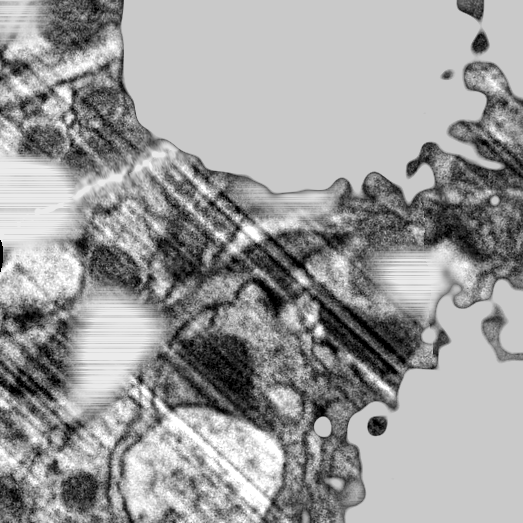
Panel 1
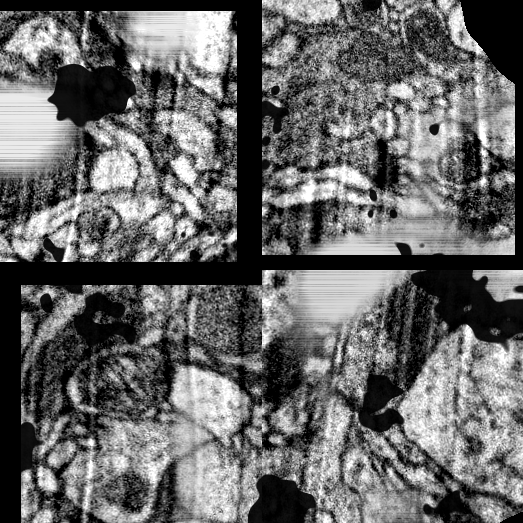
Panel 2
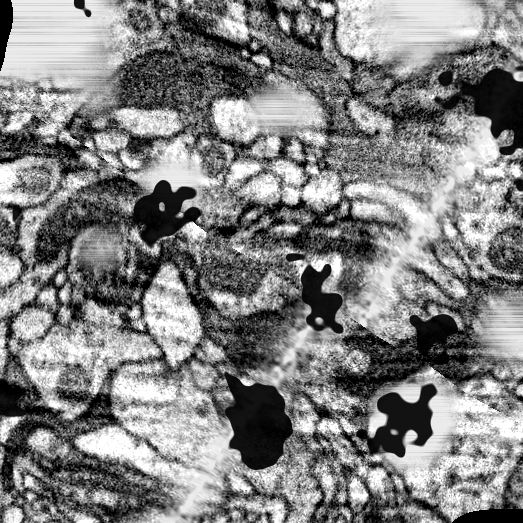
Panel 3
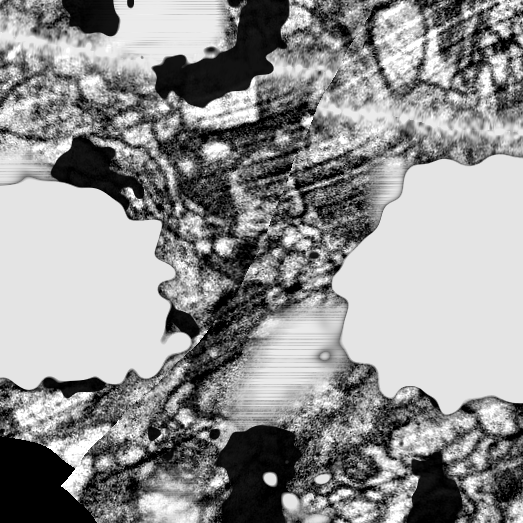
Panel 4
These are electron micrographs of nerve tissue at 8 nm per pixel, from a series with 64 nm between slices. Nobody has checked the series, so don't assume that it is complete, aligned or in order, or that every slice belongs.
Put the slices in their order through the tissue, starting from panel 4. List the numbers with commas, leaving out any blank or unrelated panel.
4, 1, 2, 3

